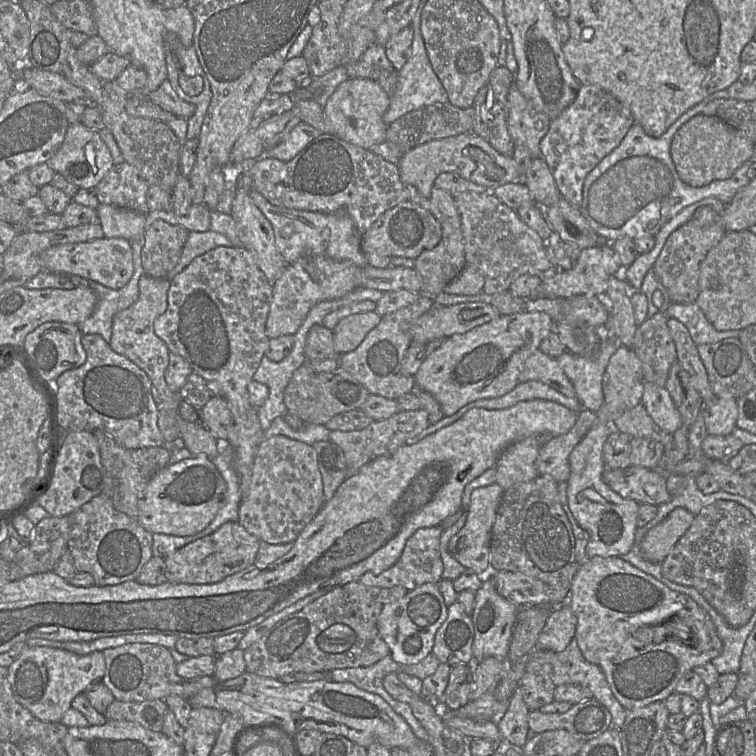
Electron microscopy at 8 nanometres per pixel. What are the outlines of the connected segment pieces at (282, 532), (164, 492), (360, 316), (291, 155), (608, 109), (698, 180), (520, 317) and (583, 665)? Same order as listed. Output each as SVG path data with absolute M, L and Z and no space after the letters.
M276 435L263 439L257 449L249 489L239 505L238 522L260 541L295 541L324 505L323 484L312 445Z
M194 455L175 464L168 464L147 483L138 500L137 521L150 533L192 536L213 520L223 504L226 482L208 456Z
M375 310L351 314L341 319L333 329L335 351L342 355L355 350L380 320L381 316Z
M300 122L280 144L263 153L260 158L275 158L284 162L291 161L321 134L322 132L313 126Z
M581 85L575 100L556 118L551 119L545 136L539 143L541 157L551 171L556 187L562 198L575 208L582 203L582 189L587 174L624 138L634 119L631 111L613 95L597 85Z
M697 115L683 124L675 133L670 146L670 154L679 178L690 187L703 187L715 180L725 180L746 161L754 152L755 144L742 132L725 123L717 116Z
M545 312L499 315L466 333L444 339L415 373L415 386L437 400L444 416L453 415L470 402L503 396L518 385L525 361L552 331L554 322Z
M575 638L561 652L533 650L530 657L541 658L551 664L555 686L574 684L588 688L592 697L609 710L612 727L623 725L628 711L614 696L602 669L583 657Z

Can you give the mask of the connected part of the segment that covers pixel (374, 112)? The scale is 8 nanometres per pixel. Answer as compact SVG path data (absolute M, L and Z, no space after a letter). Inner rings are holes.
M349 78L328 98L324 115L333 135L353 145L370 149L386 139L387 125L383 115L389 104L389 96L377 82L365 78Z

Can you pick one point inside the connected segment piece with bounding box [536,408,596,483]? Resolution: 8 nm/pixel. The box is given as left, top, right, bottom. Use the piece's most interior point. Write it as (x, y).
(553, 460)

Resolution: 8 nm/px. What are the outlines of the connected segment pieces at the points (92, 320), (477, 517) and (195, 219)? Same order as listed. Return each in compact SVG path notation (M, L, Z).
M142 240L131 242L134 273L129 282L120 289L110 289L96 281L89 280L89 287L97 295L92 315L77 324L82 334L99 334L109 343L112 336L114 316L134 304L139 297L139 279L145 273L142 265Z
M497 483L476 488L471 494L465 525L451 537L448 544L450 554L466 569L480 576L490 571L491 533L504 491Z
M192 204L188 214L179 215L173 210L148 211L146 213L146 228L155 220L164 220L172 225L180 225L188 231L204 232L210 230L211 210L203 204Z

